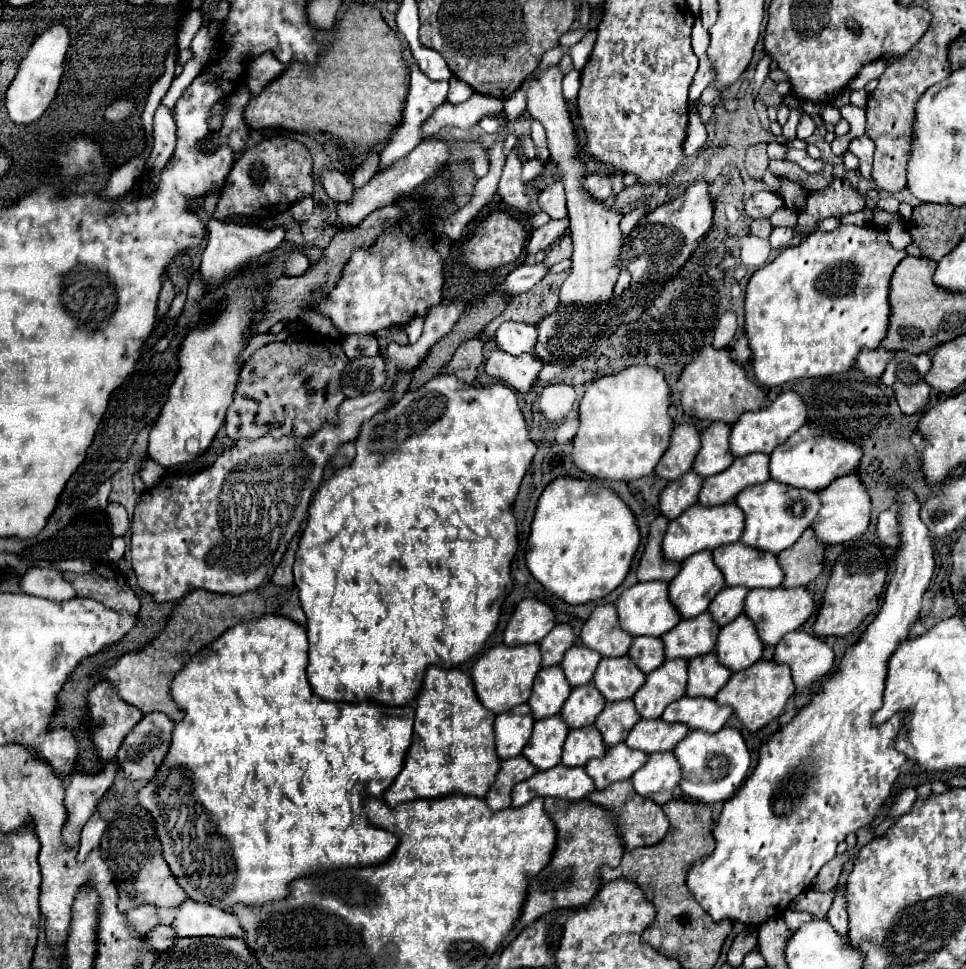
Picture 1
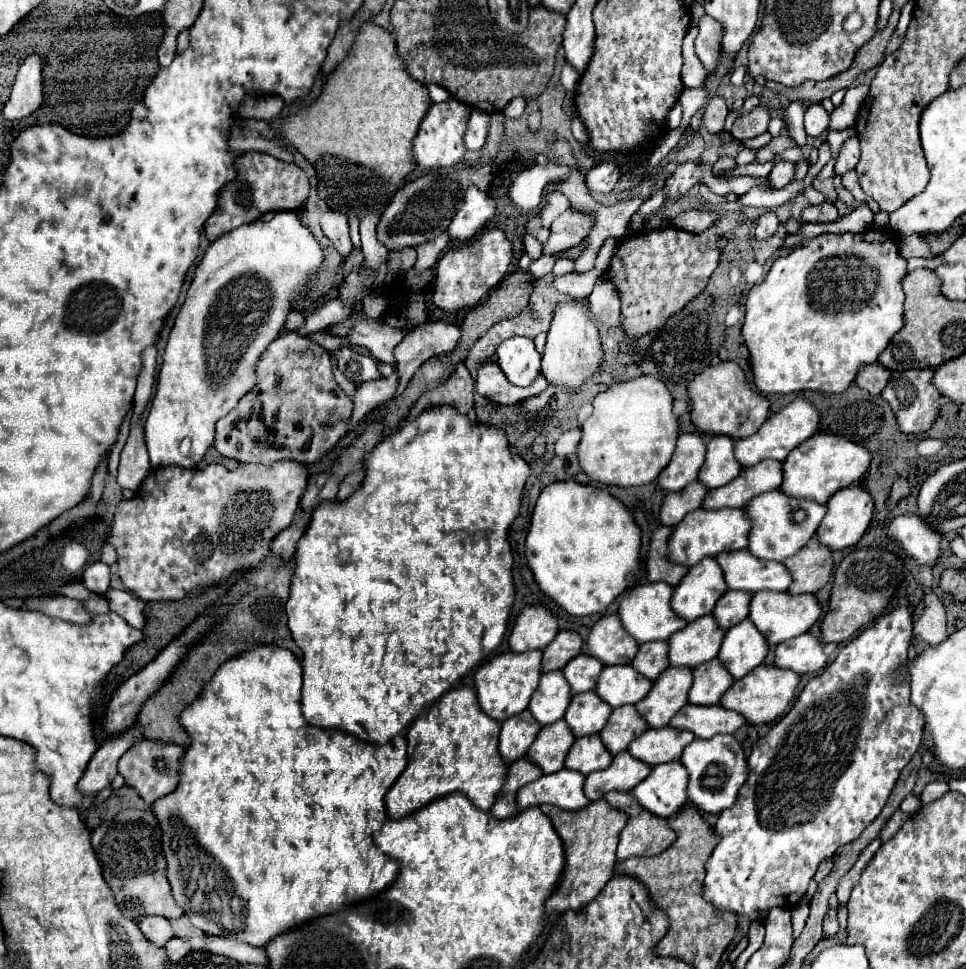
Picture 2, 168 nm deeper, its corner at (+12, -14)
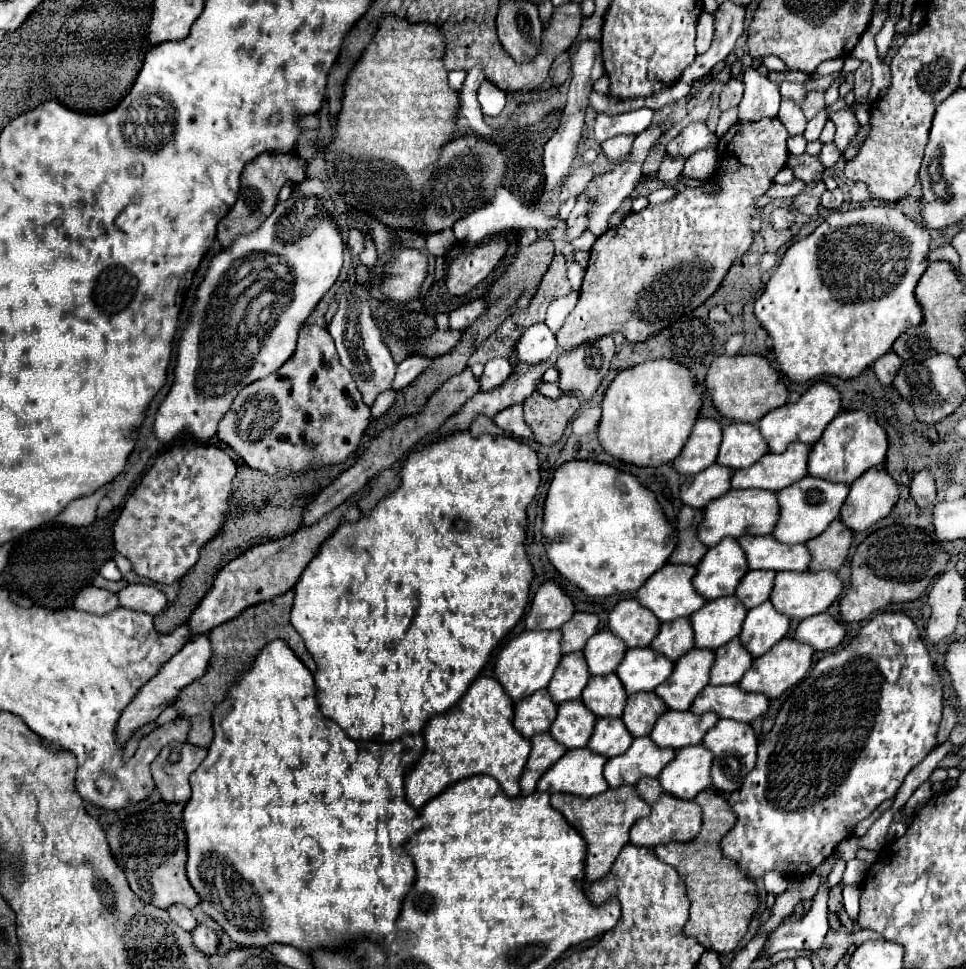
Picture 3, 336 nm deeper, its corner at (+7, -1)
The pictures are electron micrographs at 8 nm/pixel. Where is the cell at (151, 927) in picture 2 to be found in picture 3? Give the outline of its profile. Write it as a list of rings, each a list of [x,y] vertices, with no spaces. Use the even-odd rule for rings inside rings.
[[[173,905],[173,907],[167,907],[167,911],[173,917],[173,921],[177,921],[177,925],[183,927],[185,931],[193,931],[197,927],[197,921],[191,915],[189,907],[185,907],[185,905]]]

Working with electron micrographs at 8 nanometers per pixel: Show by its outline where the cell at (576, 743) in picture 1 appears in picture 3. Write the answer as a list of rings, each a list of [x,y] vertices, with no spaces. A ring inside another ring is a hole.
[[[603,717],[595,725],[595,731],[589,741],[589,749],[605,757],[615,757],[615,755],[623,755],[631,747],[631,743],[633,743],[633,735],[625,729],[625,723],[621,719]]]

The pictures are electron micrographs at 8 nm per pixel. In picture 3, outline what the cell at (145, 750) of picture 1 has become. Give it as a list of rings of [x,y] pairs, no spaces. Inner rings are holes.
[[[169,743],[151,763],[155,787],[163,801],[187,803],[191,797],[189,775],[203,763],[207,749],[191,743]]]

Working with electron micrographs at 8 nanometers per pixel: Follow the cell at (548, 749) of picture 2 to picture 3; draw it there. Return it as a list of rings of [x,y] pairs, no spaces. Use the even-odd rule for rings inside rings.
[[[581,699],[565,701],[559,705],[557,719],[551,725],[549,733],[563,743],[567,749],[585,747],[593,733],[597,717],[583,705]]]

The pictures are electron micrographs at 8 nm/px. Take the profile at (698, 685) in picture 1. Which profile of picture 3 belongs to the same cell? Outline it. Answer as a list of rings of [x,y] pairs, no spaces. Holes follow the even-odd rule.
[[[739,637],[723,645],[715,651],[717,659],[711,669],[711,685],[733,685],[739,683],[741,677],[753,663],[753,655],[741,645]]]

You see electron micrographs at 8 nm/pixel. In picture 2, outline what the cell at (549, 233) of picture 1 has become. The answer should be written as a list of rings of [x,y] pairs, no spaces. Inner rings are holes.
[[[566,210],[554,220],[542,254],[562,254],[564,250],[578,246],[580,238],[584,238],[584,230],[588,230],[588,218],[584,218],[584,214],[572,214],[572,210]]]

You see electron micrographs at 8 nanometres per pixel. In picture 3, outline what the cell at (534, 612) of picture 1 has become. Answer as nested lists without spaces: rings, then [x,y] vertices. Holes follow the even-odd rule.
[[[547,581],[533,597],[529,615],[525,619],[527,629],[561,629],[575,613],[573,599],[555,583]]]

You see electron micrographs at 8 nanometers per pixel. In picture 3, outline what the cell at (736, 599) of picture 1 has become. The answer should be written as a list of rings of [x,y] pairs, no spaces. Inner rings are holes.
[[[749,571],[741,579],[735,595],[747,609],[753,609],[769,599],[769,595],[773,591],[775,575],[777,575],[775,571]]]

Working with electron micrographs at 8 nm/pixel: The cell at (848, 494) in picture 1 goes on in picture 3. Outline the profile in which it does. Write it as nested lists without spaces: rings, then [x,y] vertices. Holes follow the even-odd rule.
[[[877,465],[851,483],[849,497],[841,507],[841,521],[853,531],[865,531],[891,513],[899,501],[897,481],[883,465]]]

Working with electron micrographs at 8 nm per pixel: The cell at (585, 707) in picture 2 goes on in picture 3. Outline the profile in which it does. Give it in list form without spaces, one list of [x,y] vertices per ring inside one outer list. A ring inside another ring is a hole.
[[[611,673],[611,675],[591,677],[581,695],[581,701],[597,717],[621,717],[625,709],[627,693],[619,677]]]

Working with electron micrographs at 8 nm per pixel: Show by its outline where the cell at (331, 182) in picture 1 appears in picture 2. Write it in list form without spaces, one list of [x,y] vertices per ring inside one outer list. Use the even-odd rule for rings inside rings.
[[[328,208],[320,216],[320,226],[322,226],[322,232],[332,240],[332,244],[336,246],[336,250],[342,256],[348,256],[350,250],[352,250],[352,242],[350,242],[350,236],[348,236],[346,214],[340,214],[338,210]]]

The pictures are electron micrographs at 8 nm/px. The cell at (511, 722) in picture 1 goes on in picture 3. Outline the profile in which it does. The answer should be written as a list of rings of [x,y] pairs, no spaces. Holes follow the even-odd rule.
[[[539,689],[533,697],[525,697],[515,705],[515,729],[523,737],[533,737],[537,733],[549,731],[557,715],[557,703],[547,689]]]

